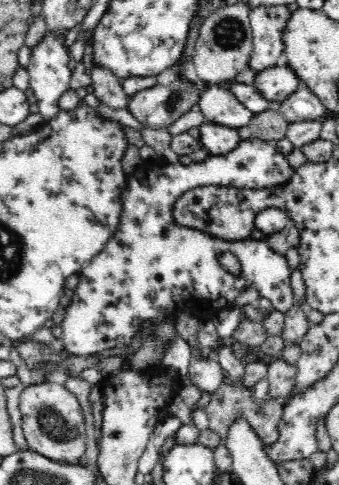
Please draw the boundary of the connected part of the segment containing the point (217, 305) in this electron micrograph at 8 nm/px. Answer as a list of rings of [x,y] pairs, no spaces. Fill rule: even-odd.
[[[251,137],[248,140],[243,140],[239,146],[237,146],[237,148],[231,150],[231,152],[228,154],[220,156],[209,155],[204,161],[199,162],[199,164],[189,164],[189,166],[170,163],[159,164],[159,159],[157,159],[155,164],[151,164],[149,168],[147,168],[147,164],[143,164],[143,166],[138,165],[136,167],[136,171],[132,171],[132,173],[130,173],[130,175],[127,177],[127,186],[126,189],[122,192],[122,210],[120,211],[120,221],[117,230],[112,234],[113,236],[109,238],[107,246],[99,252],[99,255],[96,255],[93,260],[89,262],[87,267],[83,268],[83,270],[80,270],[79,275],[81,278],[79,279],[78,285],[73,292],[72,302],[69,304],[69,306],[65,307],[66,315],[61,323],[61,338],[66,352],[71,355],[90,356],[99,353],[102,350],[109,350],[109,348],[127,346],[128,344],[131,344],[131,340],[133,340],[133,338],[135,338],[139,332],[143,332],[143,322],[151,323],[150,334],[153,334],[157,340],[173,342],[175,341],[175,336],[178,334],[174,323],[175,314],[189,313],[198,319],[212,319],[219,310],[230,307],[231,303],[235,302],[235,298],[239,298],[241,292],[243,292],[243,290],[247,290],[247,288],[257,289],[259,296],[263,298],[269,298],[274,310],[278,310],[279,312],[283,313],[287,312],[287,310],[293,306],[293,289],[291,289],[291,281],[289,281],[289,278],[291,278],[291,271],[289,270],[289,264],[287,263],[285,256],[279,255],[277,252],[275,252],[273,248],[269,247],[267,242],[267,238],[270,236],[269,234],[275,234],[275,232],[279,232],[279,230],[286,230],[289,228],[291,221],[285,216],[285,214],[283,214],[283,212],[279,212],[279,210],[265,210],[265,212],[259,212],[258,216],[253,221],[253,224],[254,227],[257,228],[261,234],[263,234],[265,239],[254,240],[250,237],[247,240],[244,239],[236,242],[219,240],[210,234],[205,234],[203,231],[196,231],[195,229],[187,228],[186,226],[183,228],[183,226],[175,222],[174,216],[172,215],[175,201],[183,193],[194,190],[198,187],[212,185],[221,187],[223,185],[235,189],[263,190],[265,188],[271,188],[271,186],[287,184],[287,182],[291,180],[291,176],[293,176],[293,172],[295,172],[295,170],[290,166],[289,161],[287,161],[285,157],[285,155],[277,151],[274,143]],[[226,252],[233,253],[237,257],[237,260],[239,260],[241,269],[238,276],[229,273],[219,263],[219,257]]]

